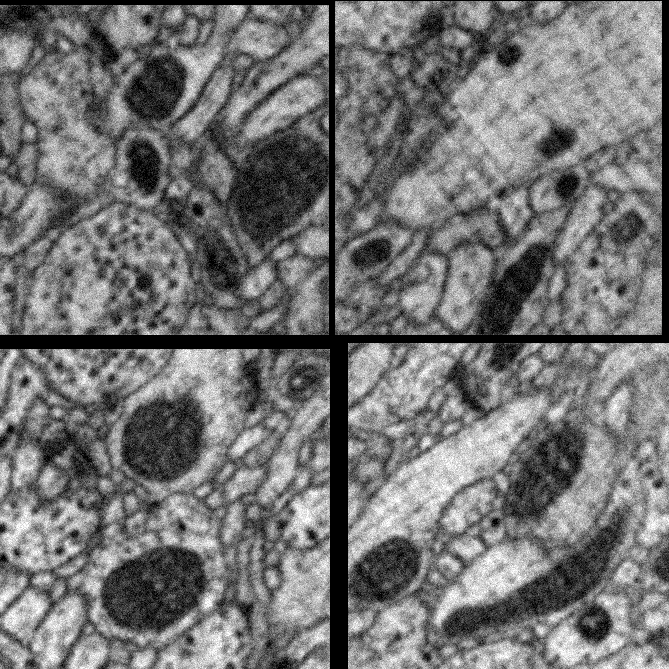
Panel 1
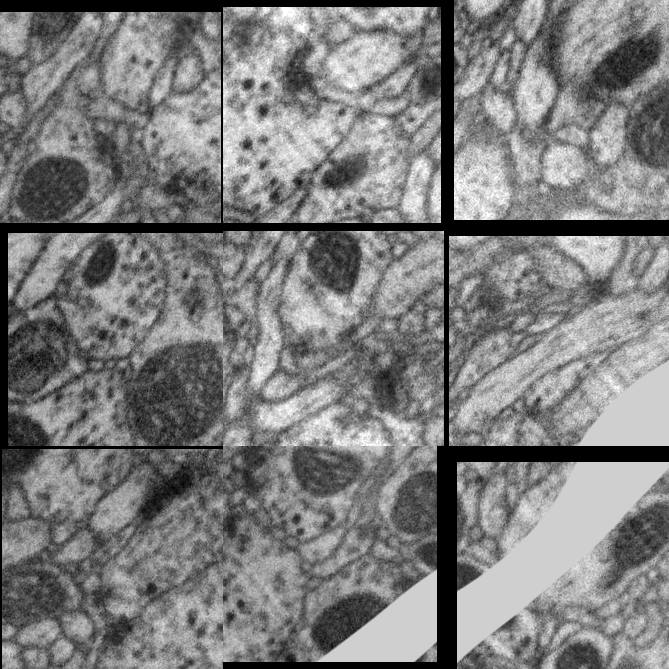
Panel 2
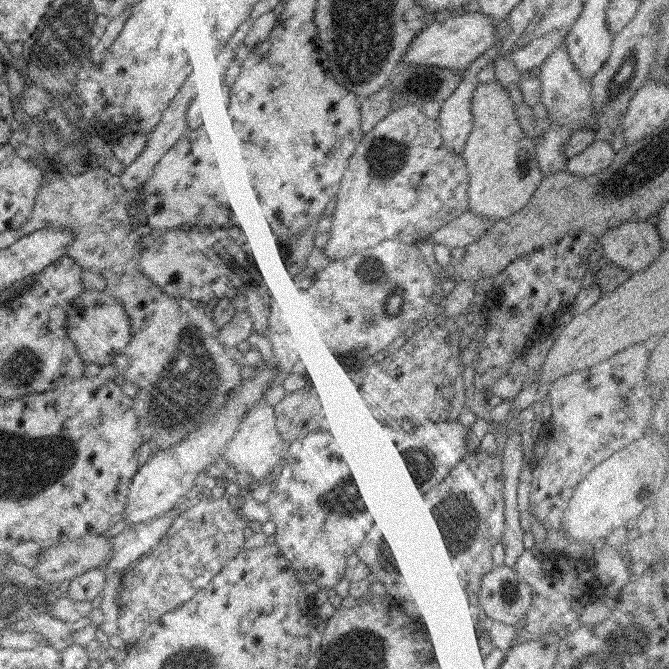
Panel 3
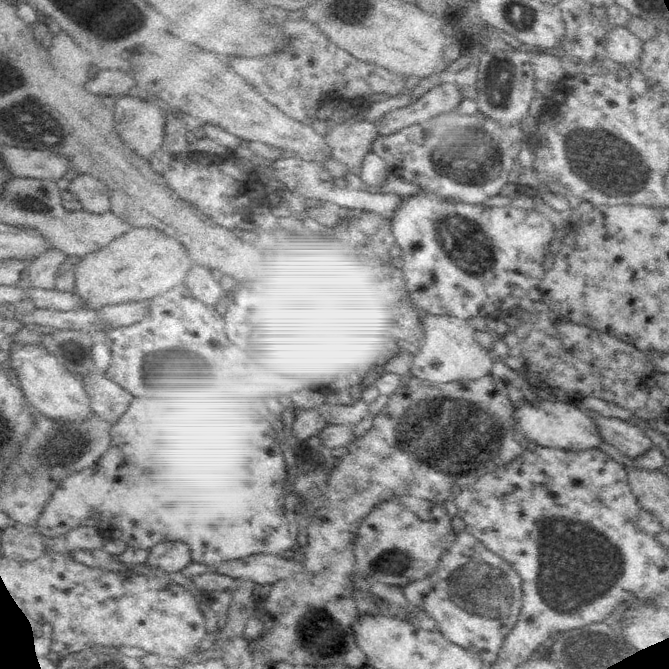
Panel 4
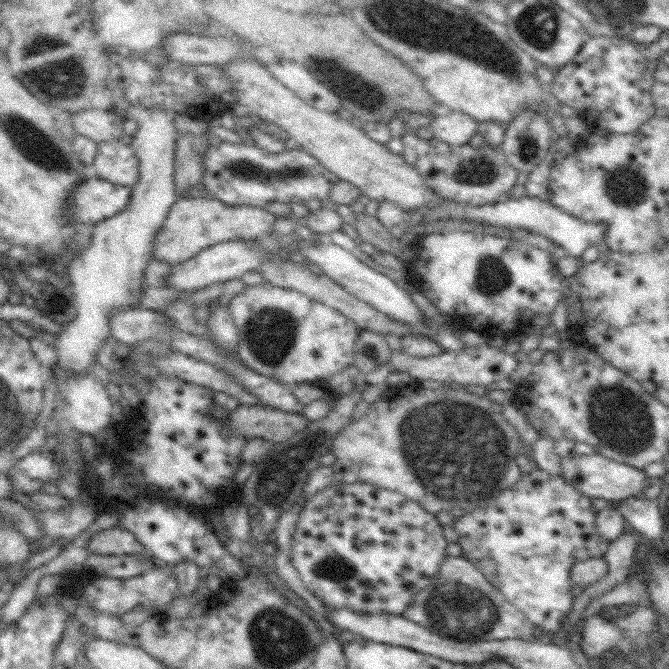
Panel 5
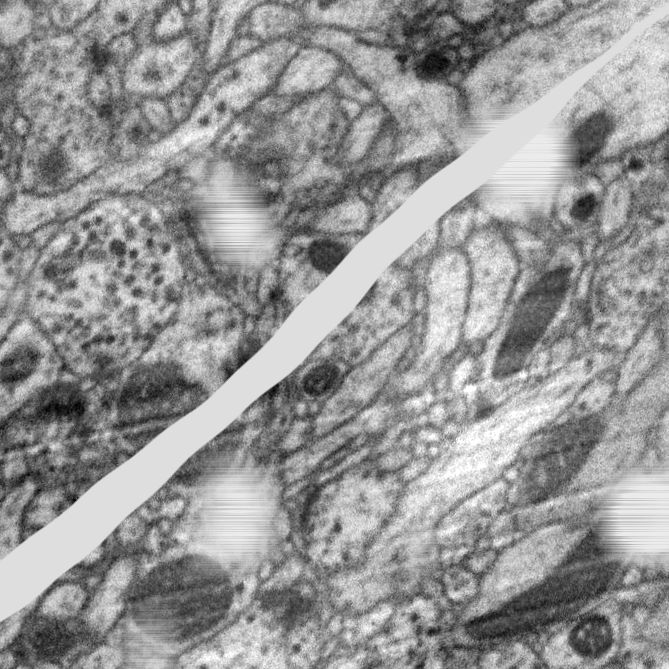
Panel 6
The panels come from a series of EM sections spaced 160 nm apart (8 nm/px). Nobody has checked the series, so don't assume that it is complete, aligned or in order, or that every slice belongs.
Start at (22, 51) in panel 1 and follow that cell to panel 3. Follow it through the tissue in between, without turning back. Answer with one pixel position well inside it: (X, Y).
(21, 5)

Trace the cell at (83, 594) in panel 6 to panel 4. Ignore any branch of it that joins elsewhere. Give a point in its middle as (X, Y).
(626, 436)

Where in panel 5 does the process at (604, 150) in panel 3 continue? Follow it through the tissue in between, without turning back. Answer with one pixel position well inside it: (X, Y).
(116, 162)

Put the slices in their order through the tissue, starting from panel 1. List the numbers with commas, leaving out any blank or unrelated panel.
1, 6, 5, 2, 4, 3

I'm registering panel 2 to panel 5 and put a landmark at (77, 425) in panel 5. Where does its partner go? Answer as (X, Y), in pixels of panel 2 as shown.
(312, 54)

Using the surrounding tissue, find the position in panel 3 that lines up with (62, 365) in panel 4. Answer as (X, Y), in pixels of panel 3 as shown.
(441, 68)

